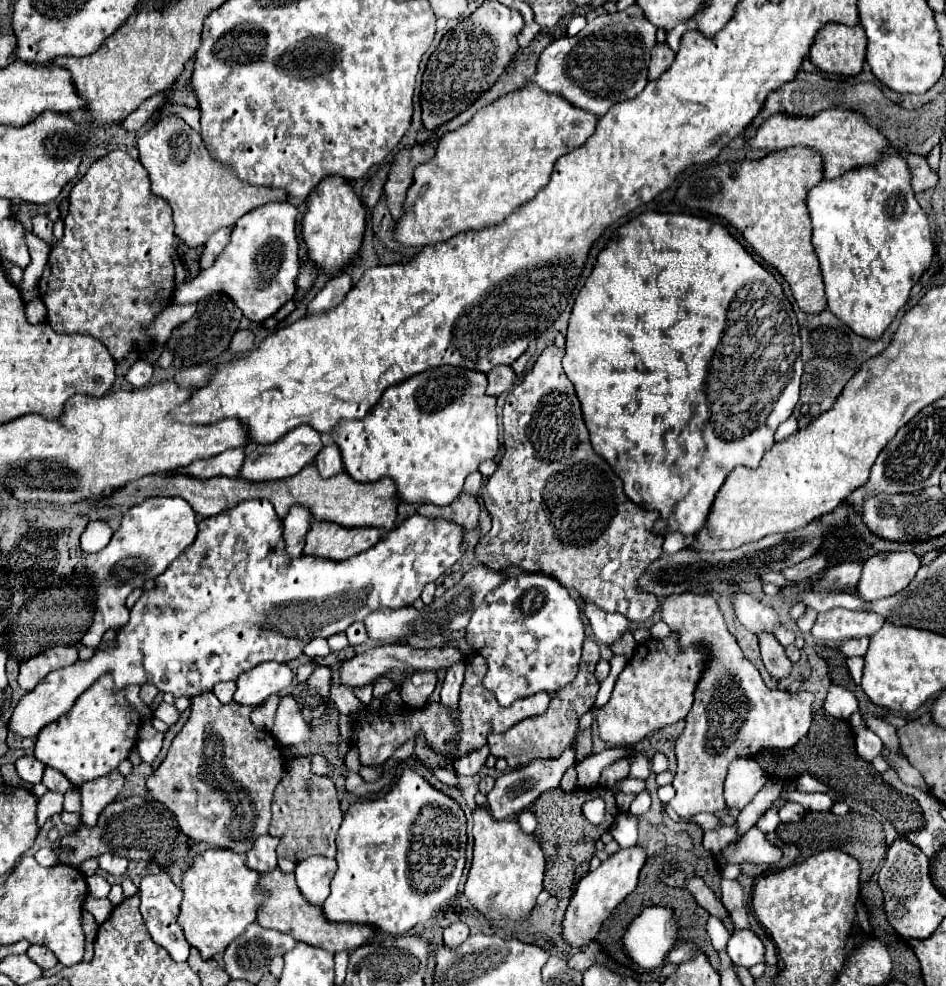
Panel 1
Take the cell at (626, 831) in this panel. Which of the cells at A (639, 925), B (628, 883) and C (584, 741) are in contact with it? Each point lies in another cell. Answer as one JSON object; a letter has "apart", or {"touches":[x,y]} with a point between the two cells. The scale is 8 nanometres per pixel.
{"A":"apart","B":{"touches":[629,847]},"C":"apart"}

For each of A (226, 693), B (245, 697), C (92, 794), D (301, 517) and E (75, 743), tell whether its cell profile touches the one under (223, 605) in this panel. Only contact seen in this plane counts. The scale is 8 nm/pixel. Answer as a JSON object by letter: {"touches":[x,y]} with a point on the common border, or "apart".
{"A":{"touches":[220,682]},"B":{"touches":[260,664]},"C":"apart","D":{"touches":[285,543]},"E":{"touches":[82,694]}}

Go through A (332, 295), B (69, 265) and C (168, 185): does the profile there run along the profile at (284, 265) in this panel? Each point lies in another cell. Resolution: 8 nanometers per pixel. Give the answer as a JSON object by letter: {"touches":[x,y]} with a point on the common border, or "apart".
{"A":"apart","B":{"touches":[172,292]},"C":{"touches":[255,208]}}

